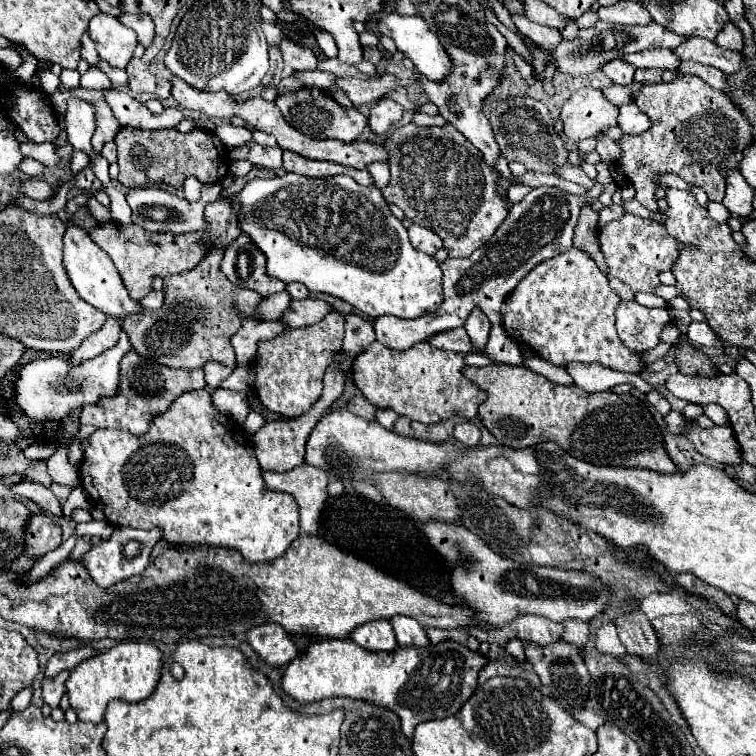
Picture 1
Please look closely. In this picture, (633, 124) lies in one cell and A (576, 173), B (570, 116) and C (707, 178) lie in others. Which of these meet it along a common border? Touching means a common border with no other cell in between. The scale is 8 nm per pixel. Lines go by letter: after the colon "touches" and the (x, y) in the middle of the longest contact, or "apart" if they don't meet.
A: apart
B: touches (618, 113)
C: touches (645, 115)

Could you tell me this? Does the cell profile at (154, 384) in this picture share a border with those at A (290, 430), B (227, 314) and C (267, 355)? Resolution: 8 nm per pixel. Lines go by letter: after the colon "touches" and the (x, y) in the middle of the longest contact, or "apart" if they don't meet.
A: apart
B: touches (165, 365)
C: apart

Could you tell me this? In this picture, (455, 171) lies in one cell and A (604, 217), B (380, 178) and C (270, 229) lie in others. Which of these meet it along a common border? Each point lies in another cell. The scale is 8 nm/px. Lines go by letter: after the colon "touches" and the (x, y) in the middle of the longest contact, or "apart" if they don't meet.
A: apart
B: touches (389, 176)
C: touches (383, 196)

